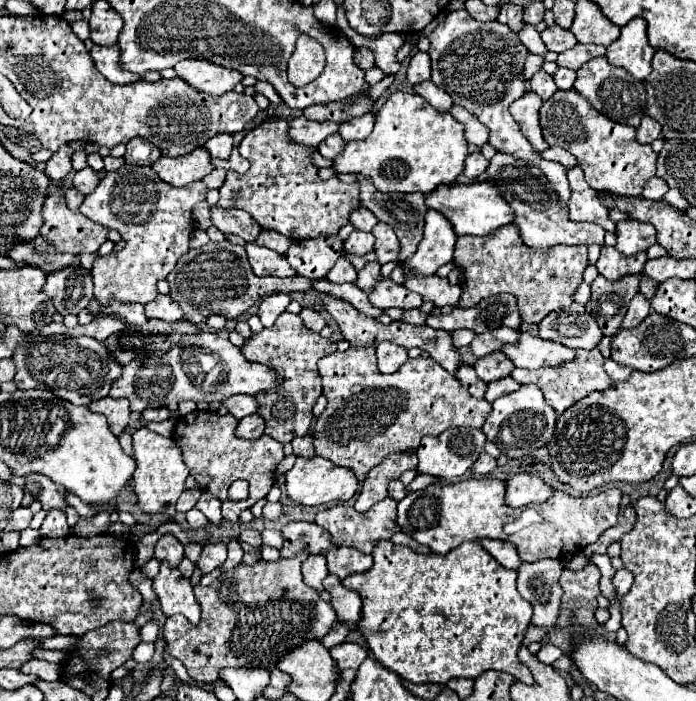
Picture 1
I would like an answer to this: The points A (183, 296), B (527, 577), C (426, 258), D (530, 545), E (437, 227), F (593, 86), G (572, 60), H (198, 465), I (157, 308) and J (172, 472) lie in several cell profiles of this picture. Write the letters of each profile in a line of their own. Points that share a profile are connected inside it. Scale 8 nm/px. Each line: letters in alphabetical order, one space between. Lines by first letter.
A
B
C E
D
F
G
H
I
J

